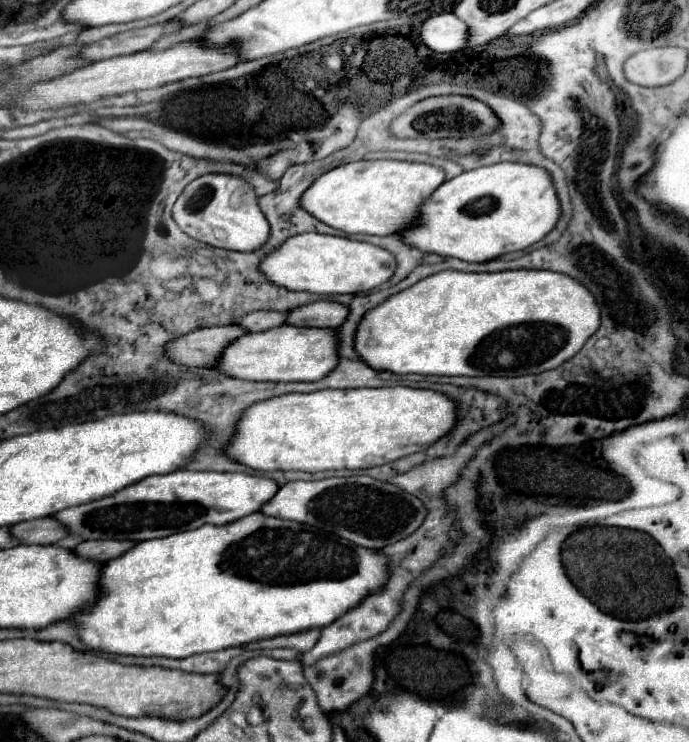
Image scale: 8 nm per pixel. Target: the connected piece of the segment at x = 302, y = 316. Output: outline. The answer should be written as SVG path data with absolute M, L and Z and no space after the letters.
M313 301L307 303L305 307L295 307L287 311L287 325L297 325L297 327L329 327L335 329L339 327L349 309L341 303L335 301Z

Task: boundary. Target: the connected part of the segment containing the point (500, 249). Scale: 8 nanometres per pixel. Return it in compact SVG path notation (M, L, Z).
M495 163L465 171L433 191L419 207L417 223L399 233L403 243L425 253L485 263L541 241L561 215L549 173L525 163Z

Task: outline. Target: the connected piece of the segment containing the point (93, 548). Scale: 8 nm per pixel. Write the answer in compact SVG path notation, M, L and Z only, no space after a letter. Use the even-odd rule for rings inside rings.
M83 541L79 543L73 553L83 557L83 559L89 559L89 561L95 561L95 563L105 563L109 559L115 559L119 555L123 555L125 551L131 549L131 541Z

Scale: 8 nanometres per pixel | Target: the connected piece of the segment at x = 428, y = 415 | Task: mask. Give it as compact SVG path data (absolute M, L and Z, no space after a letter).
M411 387L385 389L321 389L317 393L285 393L281 397L253 403L237 421L237 431L225 455L241 465L259 471L337 471L337 469L367 469L377 467L405 455L423 451L433 441L449 433L457 421L457 405L443 393Z

